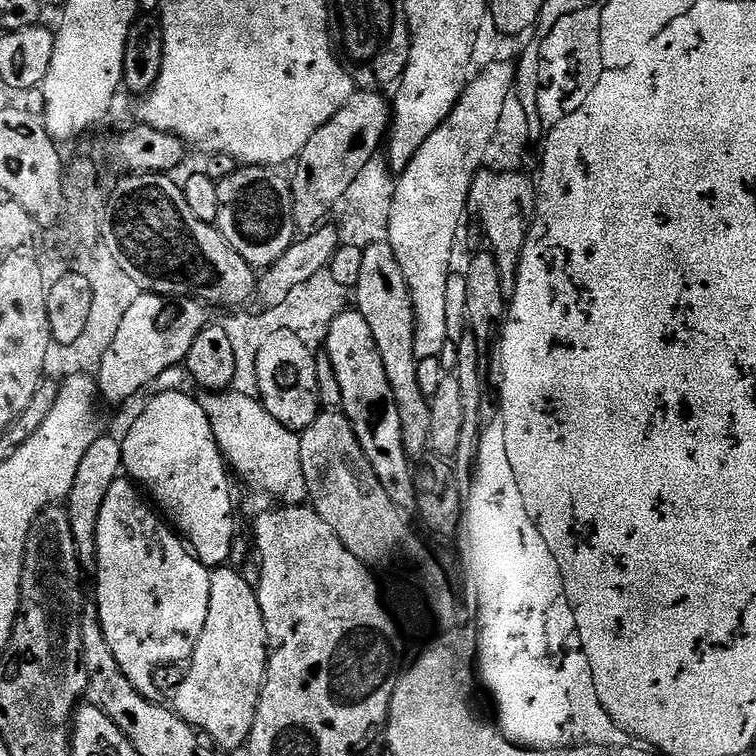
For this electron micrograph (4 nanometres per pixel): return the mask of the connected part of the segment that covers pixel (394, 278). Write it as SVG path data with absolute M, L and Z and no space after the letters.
M372 244L364 249L362 271L358 278L358 286L354 290L354 302L355 298L355 311L360 312L362 318L366 318L374 334L374 342L380 340L378 350L384 348L384 352L392 352L392 348L396 348L396 352L414 352L416 315L412 295L391 244Z

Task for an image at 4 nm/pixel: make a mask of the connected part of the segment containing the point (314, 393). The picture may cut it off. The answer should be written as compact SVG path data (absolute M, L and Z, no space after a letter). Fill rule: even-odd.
M287 330L274 333L264 341L257 356L257 376L260 387L259 399L265 412L278 418L282 426L293 430L309 428L314 418L320 415L322 405L318 394L318 370L313 349L298 338L298 334Z

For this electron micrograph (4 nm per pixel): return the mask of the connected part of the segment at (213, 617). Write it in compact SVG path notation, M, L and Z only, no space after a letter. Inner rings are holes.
M221 566L212 572L210 610L202 638L192 651L188 673L176 688L174 711L196 730L207 734L221 749L247 741L260 705L260 691L268 674L268 635L253 581L243 571Z

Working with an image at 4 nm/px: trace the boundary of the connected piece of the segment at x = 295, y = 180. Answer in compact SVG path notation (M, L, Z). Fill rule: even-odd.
M376 90L353 91L350 102L346 102L346 106L342 106L342 110L338 110L338 114L334 114L334 118L330 118L330 122L326 122L326 126L322 126L322 130L318 130L314 138L310 138L310 142L306 142L306 146L300 151L294 164L296 173L291 173L290 176L297 229L312 230L323 225L324 218L327 214L329 216L342 194L353 185L354 178L362 171L362 166L366 166L371 159L378 156L390 132L390 104L380 95Z

